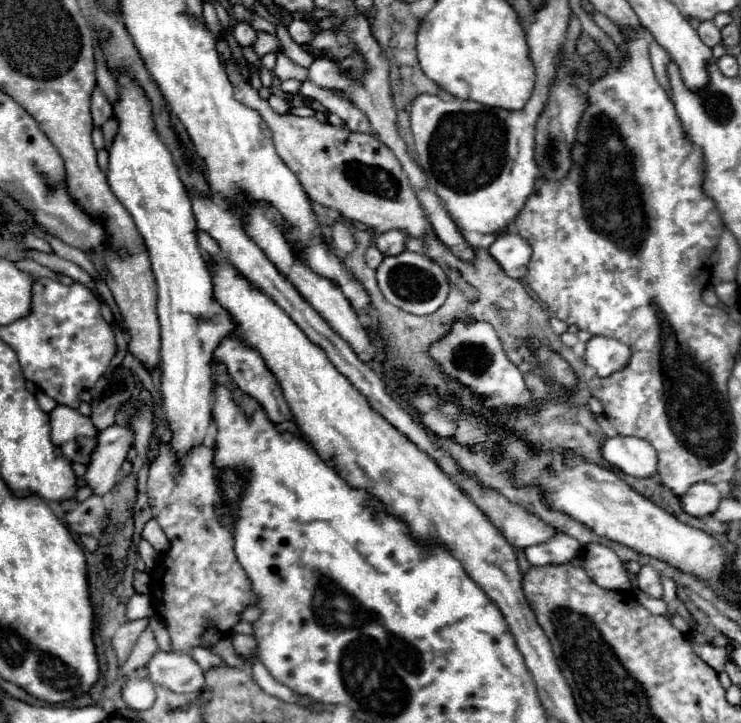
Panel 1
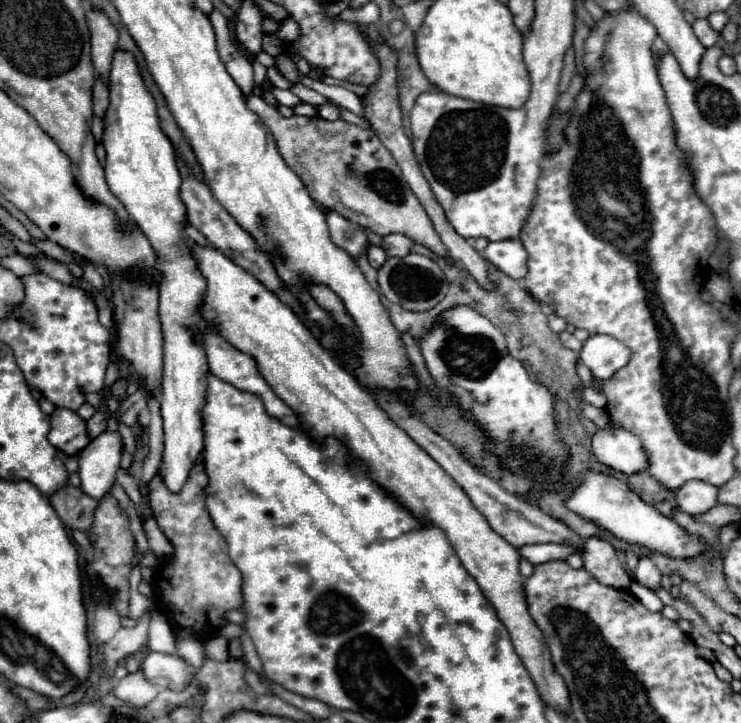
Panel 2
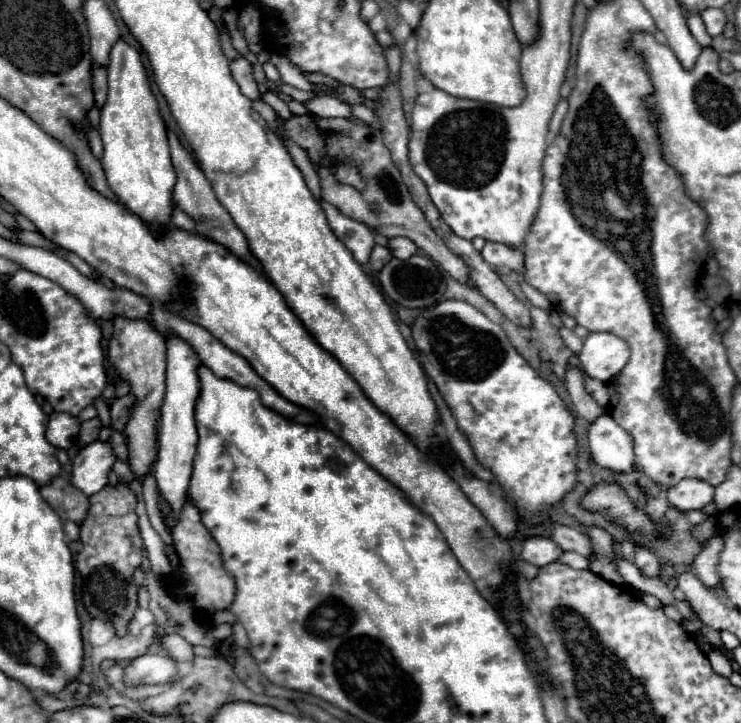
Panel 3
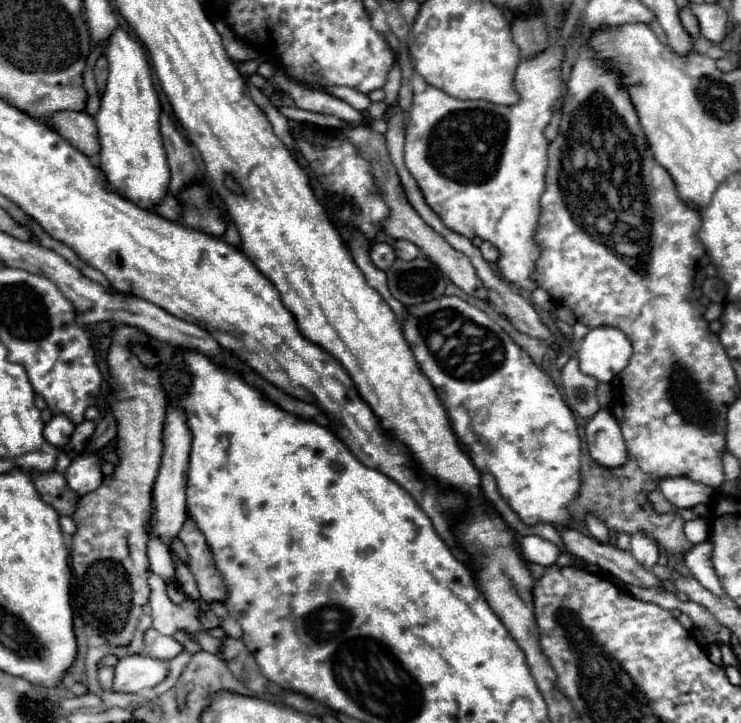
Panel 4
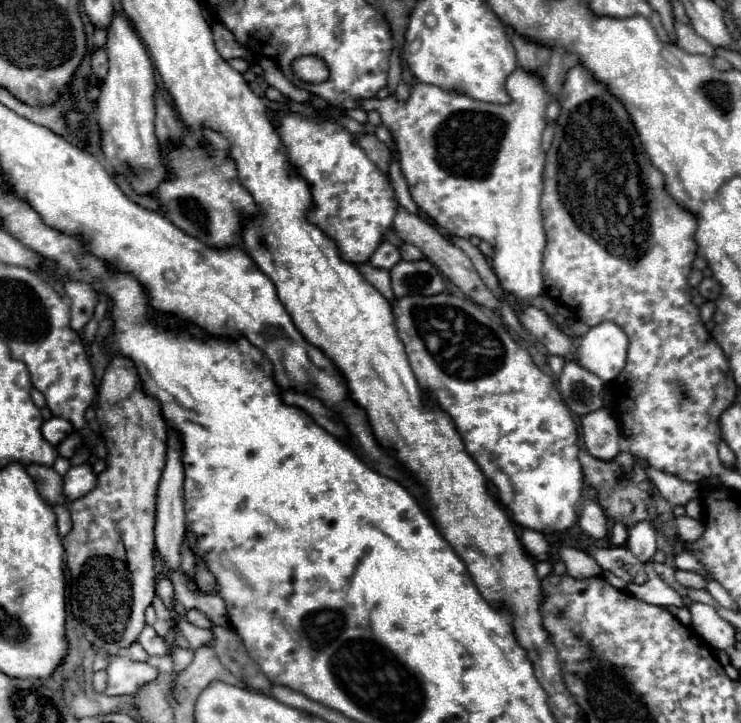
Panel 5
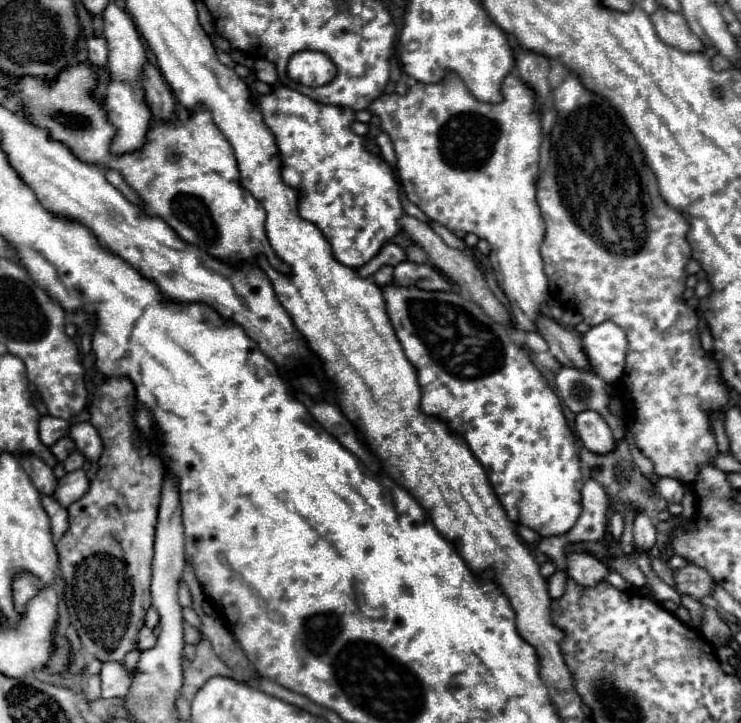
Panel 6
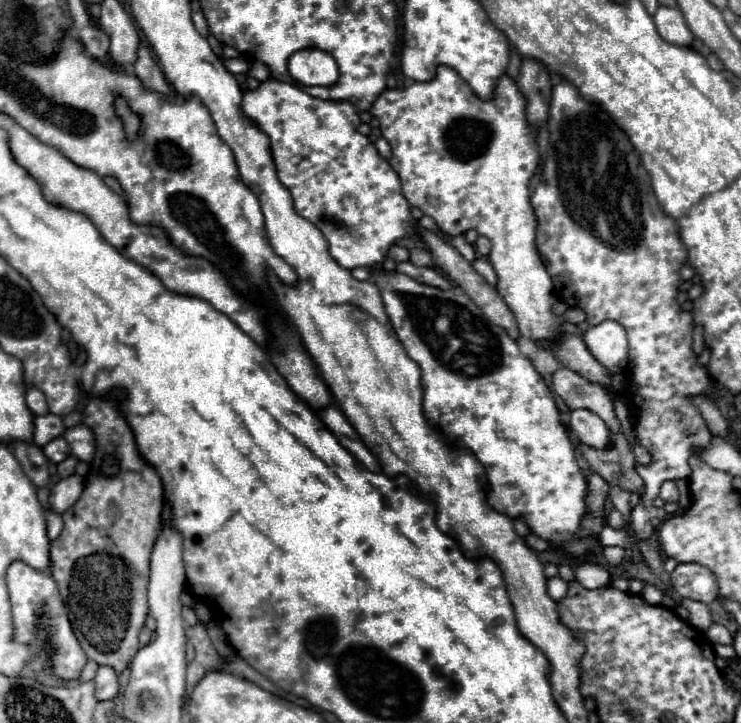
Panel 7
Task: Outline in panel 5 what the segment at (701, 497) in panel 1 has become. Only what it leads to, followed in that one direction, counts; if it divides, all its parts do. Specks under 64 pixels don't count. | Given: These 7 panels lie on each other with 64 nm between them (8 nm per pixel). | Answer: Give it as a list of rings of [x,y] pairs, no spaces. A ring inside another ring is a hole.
[[[646,466],[646,472],[648,472],[650,480],[654,482],[654,486],[658,488],[658,492],[674,506],[686,506],[690,500],[700,498],[700,484],[680,480],[678,476],[664,474],[664,472],[658,472],[648,466]]]

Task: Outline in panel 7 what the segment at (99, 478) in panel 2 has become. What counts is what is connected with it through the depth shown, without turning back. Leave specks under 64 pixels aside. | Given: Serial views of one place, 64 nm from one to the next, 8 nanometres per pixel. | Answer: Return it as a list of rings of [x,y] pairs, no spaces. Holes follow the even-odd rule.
[[[72,474],[68,478],[62,478],[50,490],[50,506],[52,506],[52,510],[62,514],[64,510],[68,510],[80,498],[82,490],[84,490],[84,478],[82,476]]]

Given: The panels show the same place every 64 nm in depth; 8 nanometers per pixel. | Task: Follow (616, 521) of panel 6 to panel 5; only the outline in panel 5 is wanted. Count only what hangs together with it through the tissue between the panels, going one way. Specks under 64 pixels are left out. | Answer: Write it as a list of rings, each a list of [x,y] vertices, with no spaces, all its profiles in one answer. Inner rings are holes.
[[[612,524],[612,544],[614,546],[624,546],[628,540],[628,530],[622,524]]]

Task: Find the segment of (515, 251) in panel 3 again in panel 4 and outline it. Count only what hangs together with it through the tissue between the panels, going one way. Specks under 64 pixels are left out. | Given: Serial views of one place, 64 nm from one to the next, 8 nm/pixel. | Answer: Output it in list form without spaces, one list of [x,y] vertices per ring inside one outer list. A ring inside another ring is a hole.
[[[482,242],[480,250],[482,250],[484,260],[488,260],[490,264],[496,264],[496,262],[500,260],[500,252],[498,252],[498,248],[496,248],[496,246],[492,246],[490,242]]]

